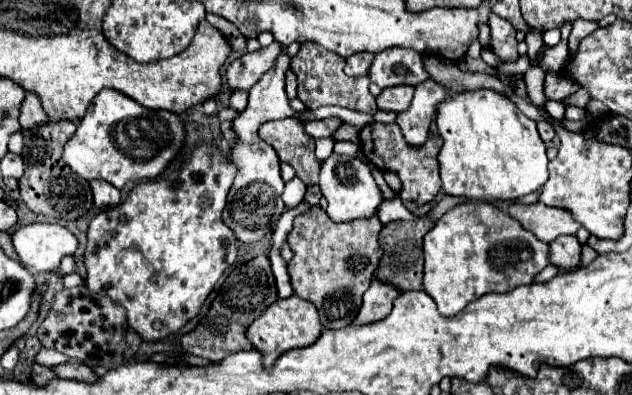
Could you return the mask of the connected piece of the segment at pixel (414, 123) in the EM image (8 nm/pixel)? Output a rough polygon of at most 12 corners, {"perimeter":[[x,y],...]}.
{"perimeter":[[436,81],[416,87],[412,105],[396,117],[410,145],[428,139],[446,89]]}

